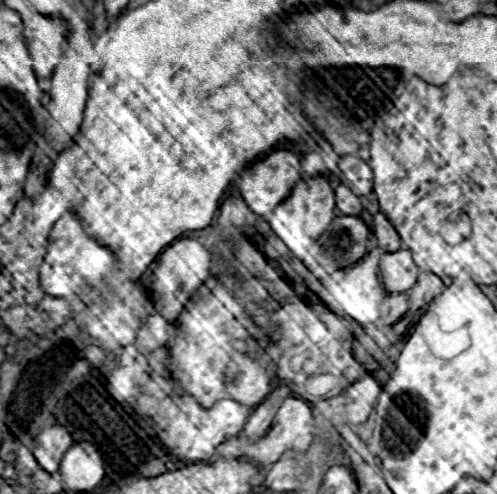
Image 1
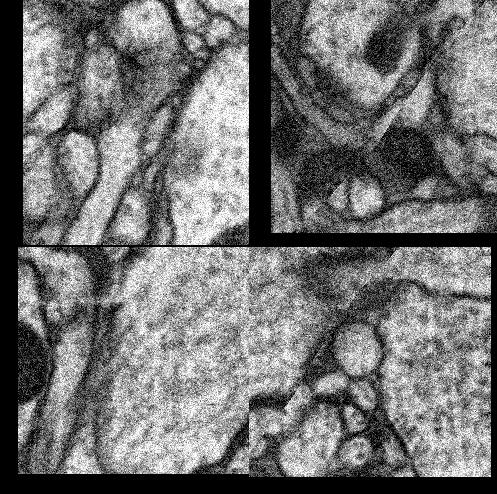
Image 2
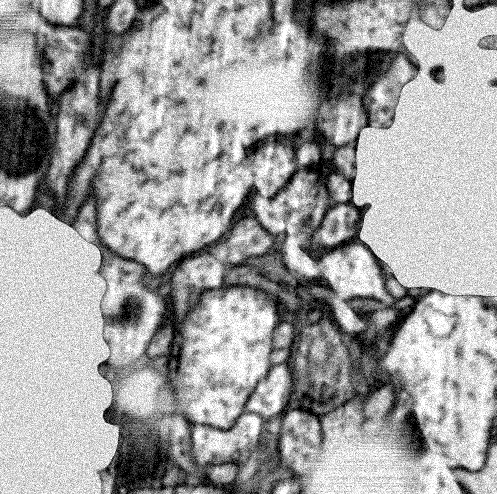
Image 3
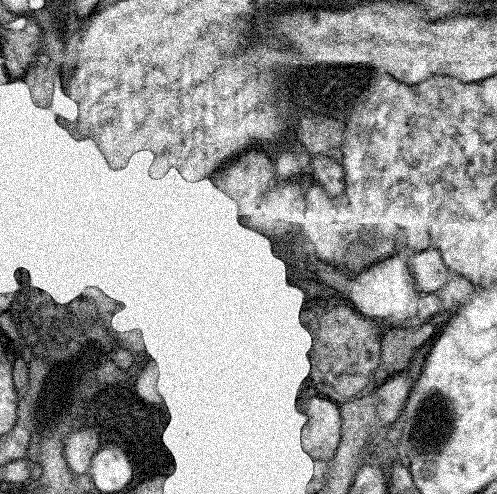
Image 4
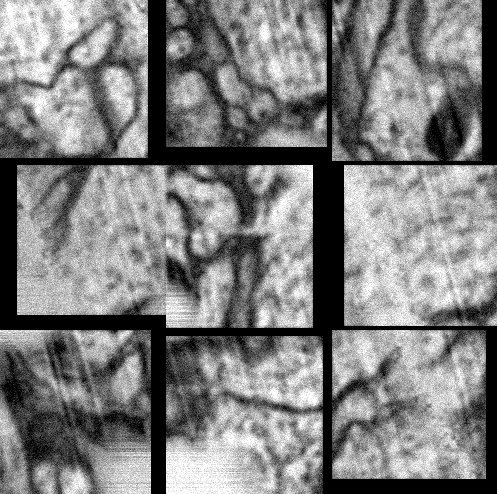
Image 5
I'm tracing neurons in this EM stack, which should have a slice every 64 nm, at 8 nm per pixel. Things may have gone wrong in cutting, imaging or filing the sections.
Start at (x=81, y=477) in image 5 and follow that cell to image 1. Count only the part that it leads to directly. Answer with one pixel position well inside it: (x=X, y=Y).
(x=82, y=469)

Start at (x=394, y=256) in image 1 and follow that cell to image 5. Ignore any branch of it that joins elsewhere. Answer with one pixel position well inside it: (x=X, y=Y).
(x=227, y=81)

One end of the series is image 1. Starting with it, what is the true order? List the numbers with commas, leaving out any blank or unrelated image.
1, 4, 3, 2, 5

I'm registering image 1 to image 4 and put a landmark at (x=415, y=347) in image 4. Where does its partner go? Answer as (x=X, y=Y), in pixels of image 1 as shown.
(x=387, y=346)

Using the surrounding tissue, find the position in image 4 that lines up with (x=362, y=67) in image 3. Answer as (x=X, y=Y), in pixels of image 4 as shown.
(x=343, y=81)

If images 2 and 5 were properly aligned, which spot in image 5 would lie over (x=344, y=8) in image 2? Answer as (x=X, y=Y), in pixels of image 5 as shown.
(x=404, y=95)

